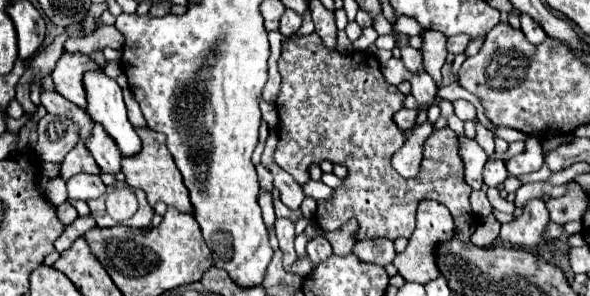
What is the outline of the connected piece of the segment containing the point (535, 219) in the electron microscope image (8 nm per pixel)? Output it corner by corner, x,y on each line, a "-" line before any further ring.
530,200
524,206
524,214
518,220
502,224
498,242
514,248
540,248
550,246
552,240
546,238
546,228
550,222
550,214
542,200

